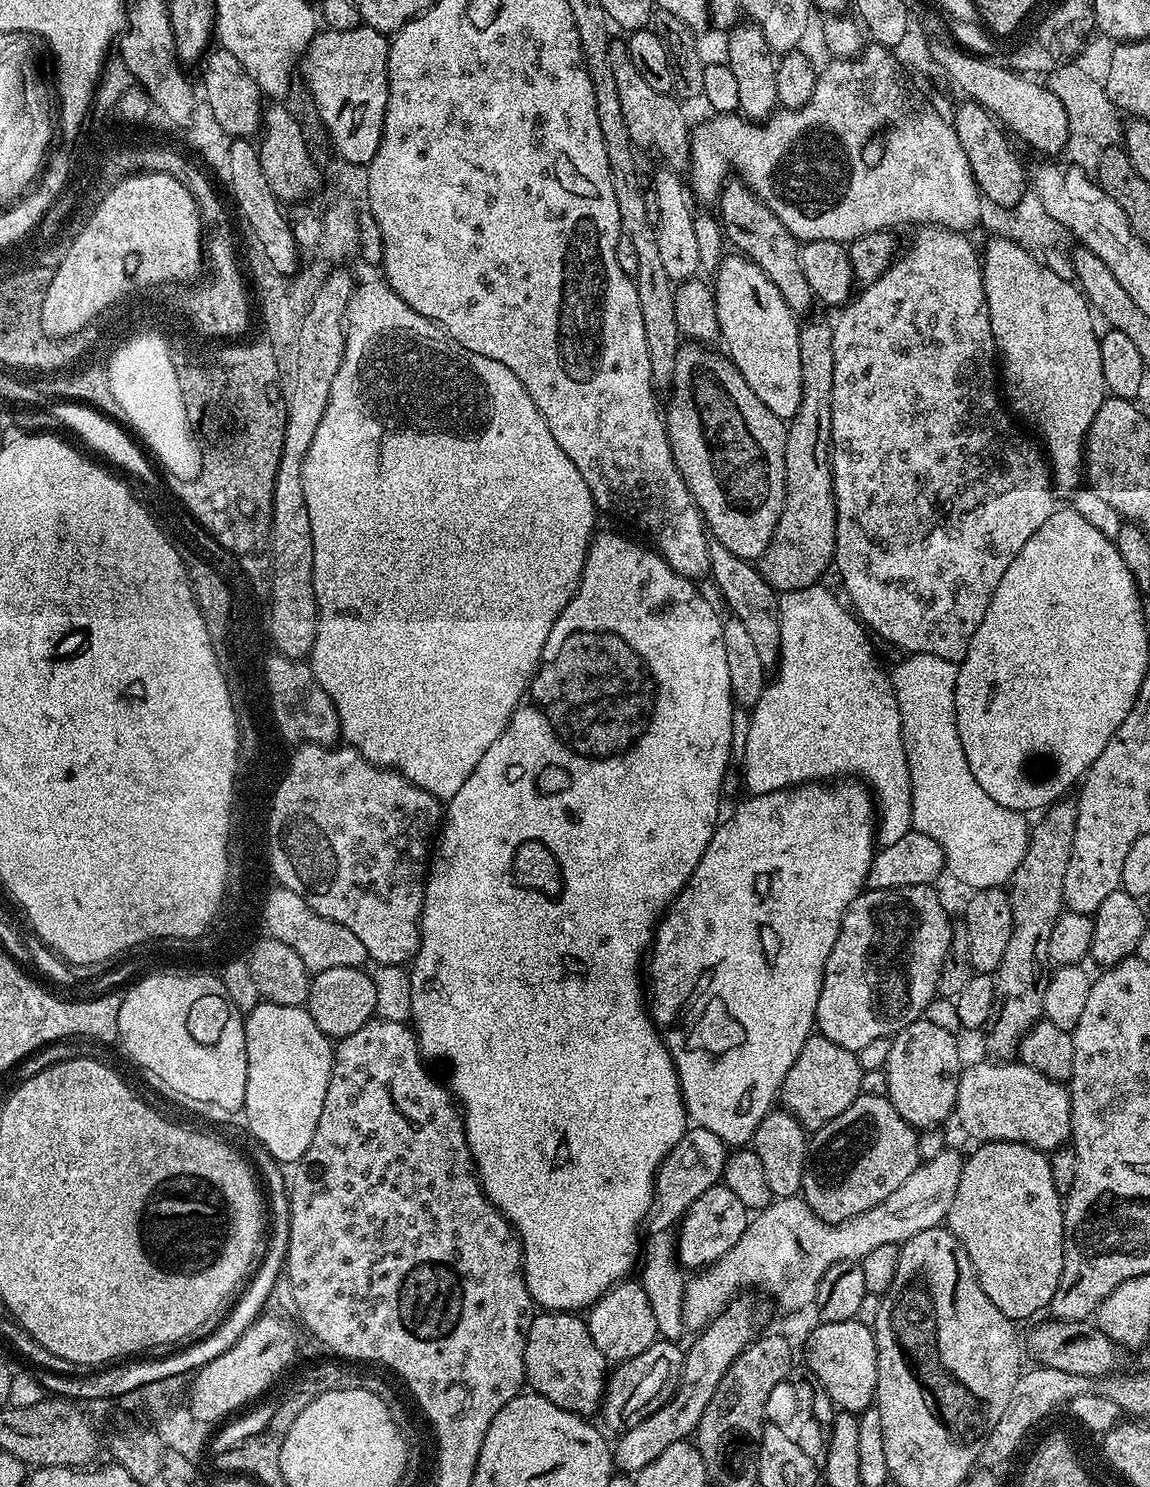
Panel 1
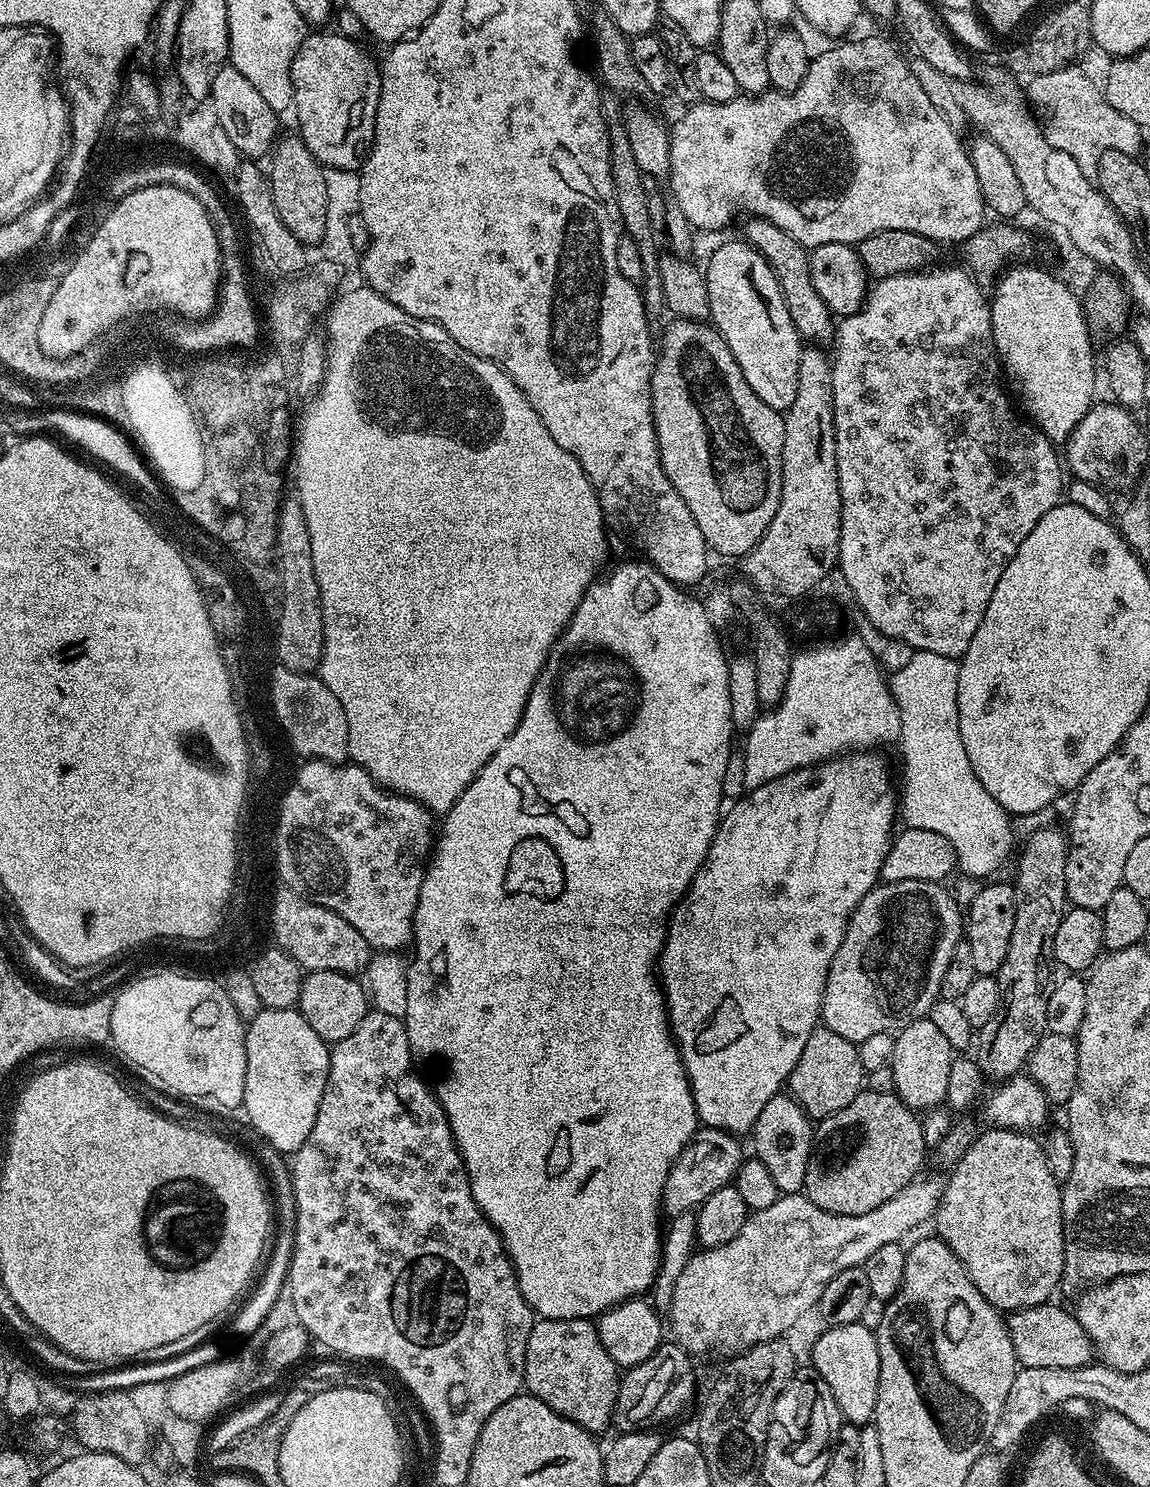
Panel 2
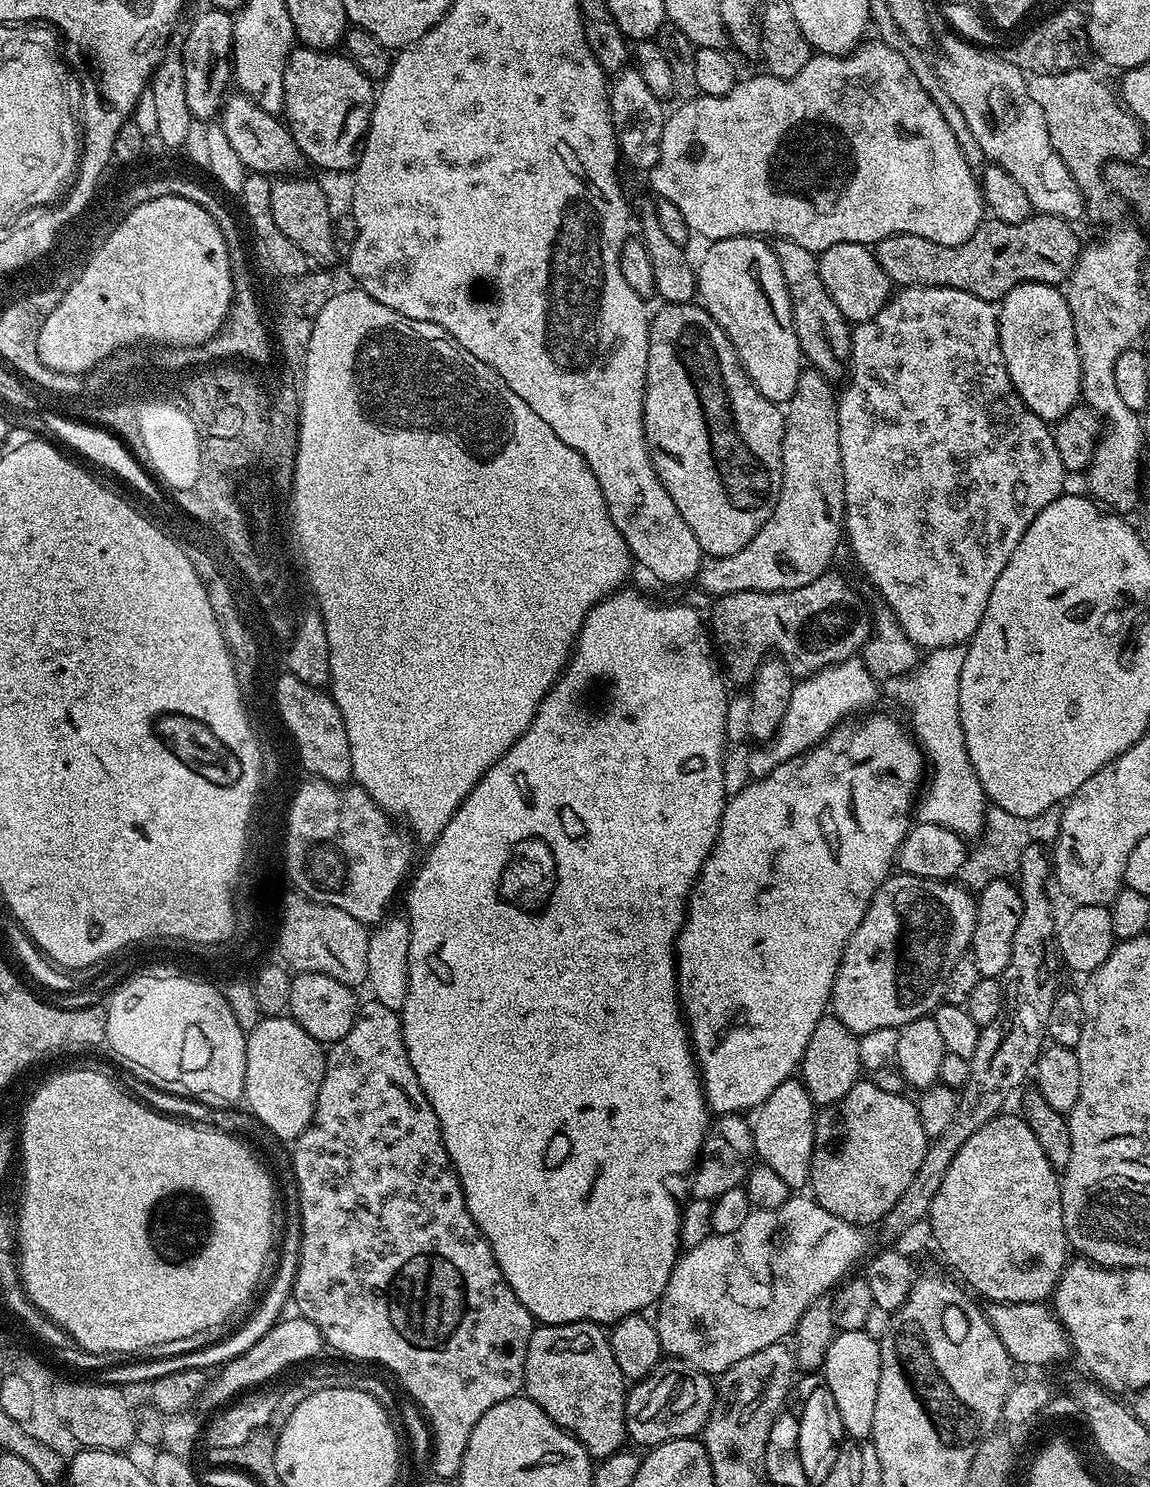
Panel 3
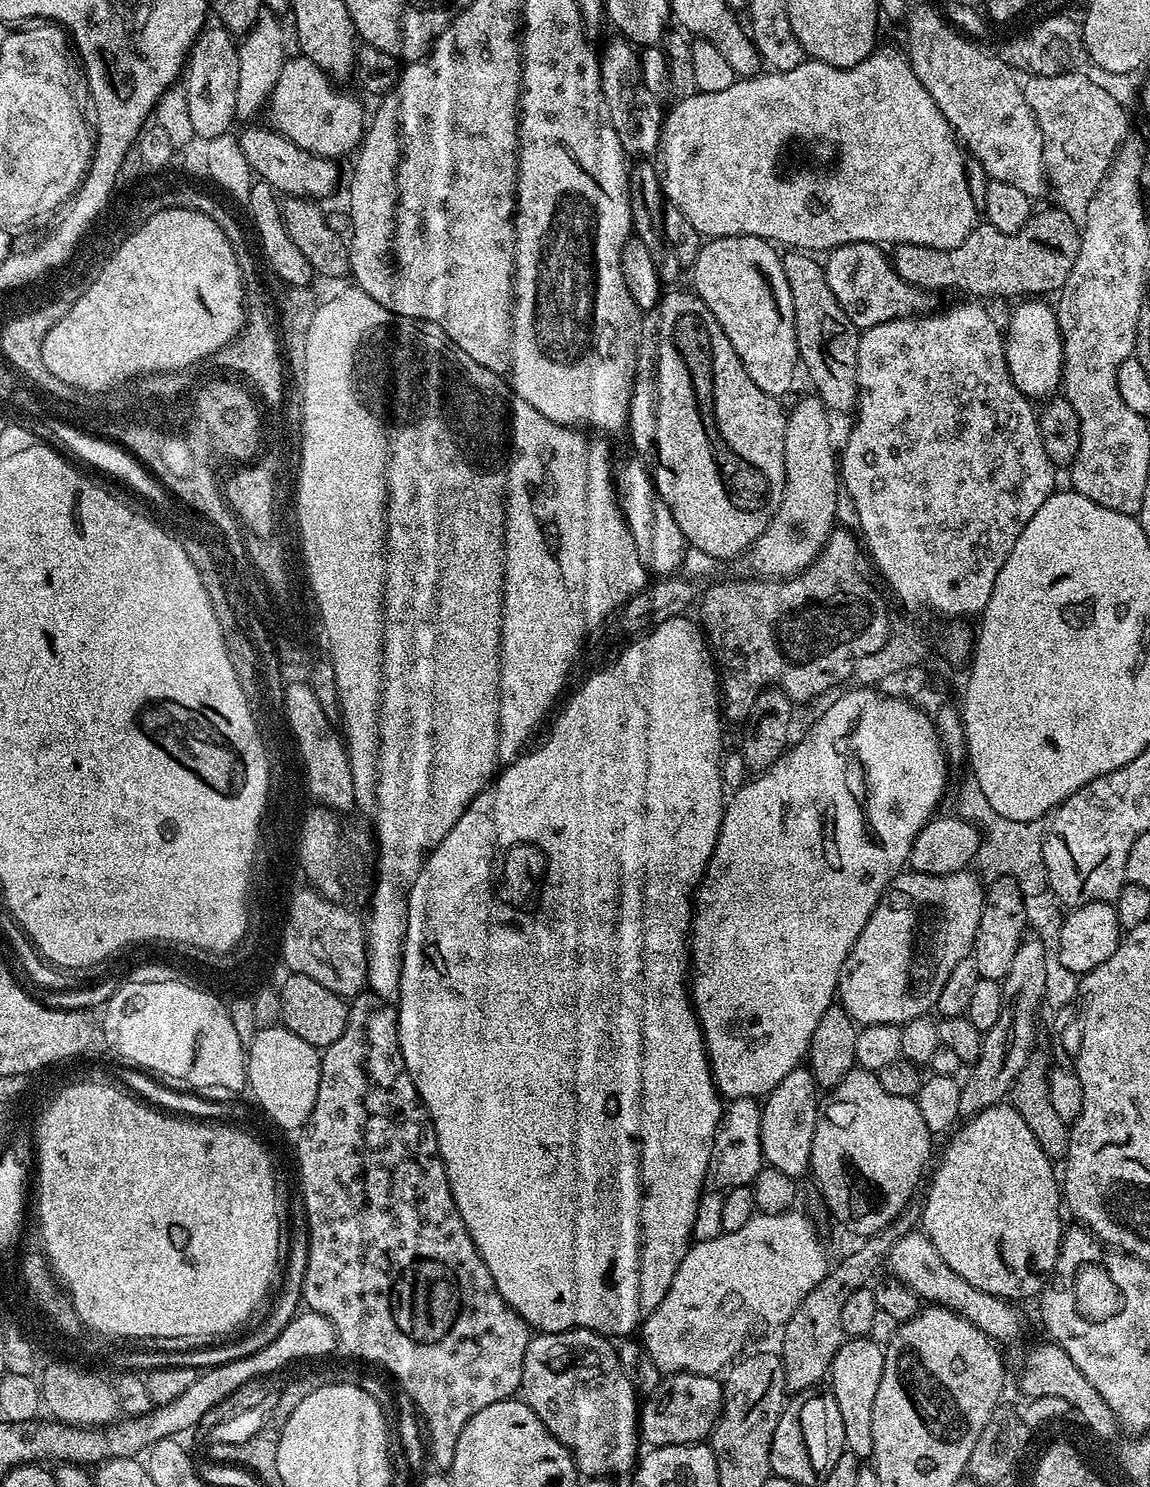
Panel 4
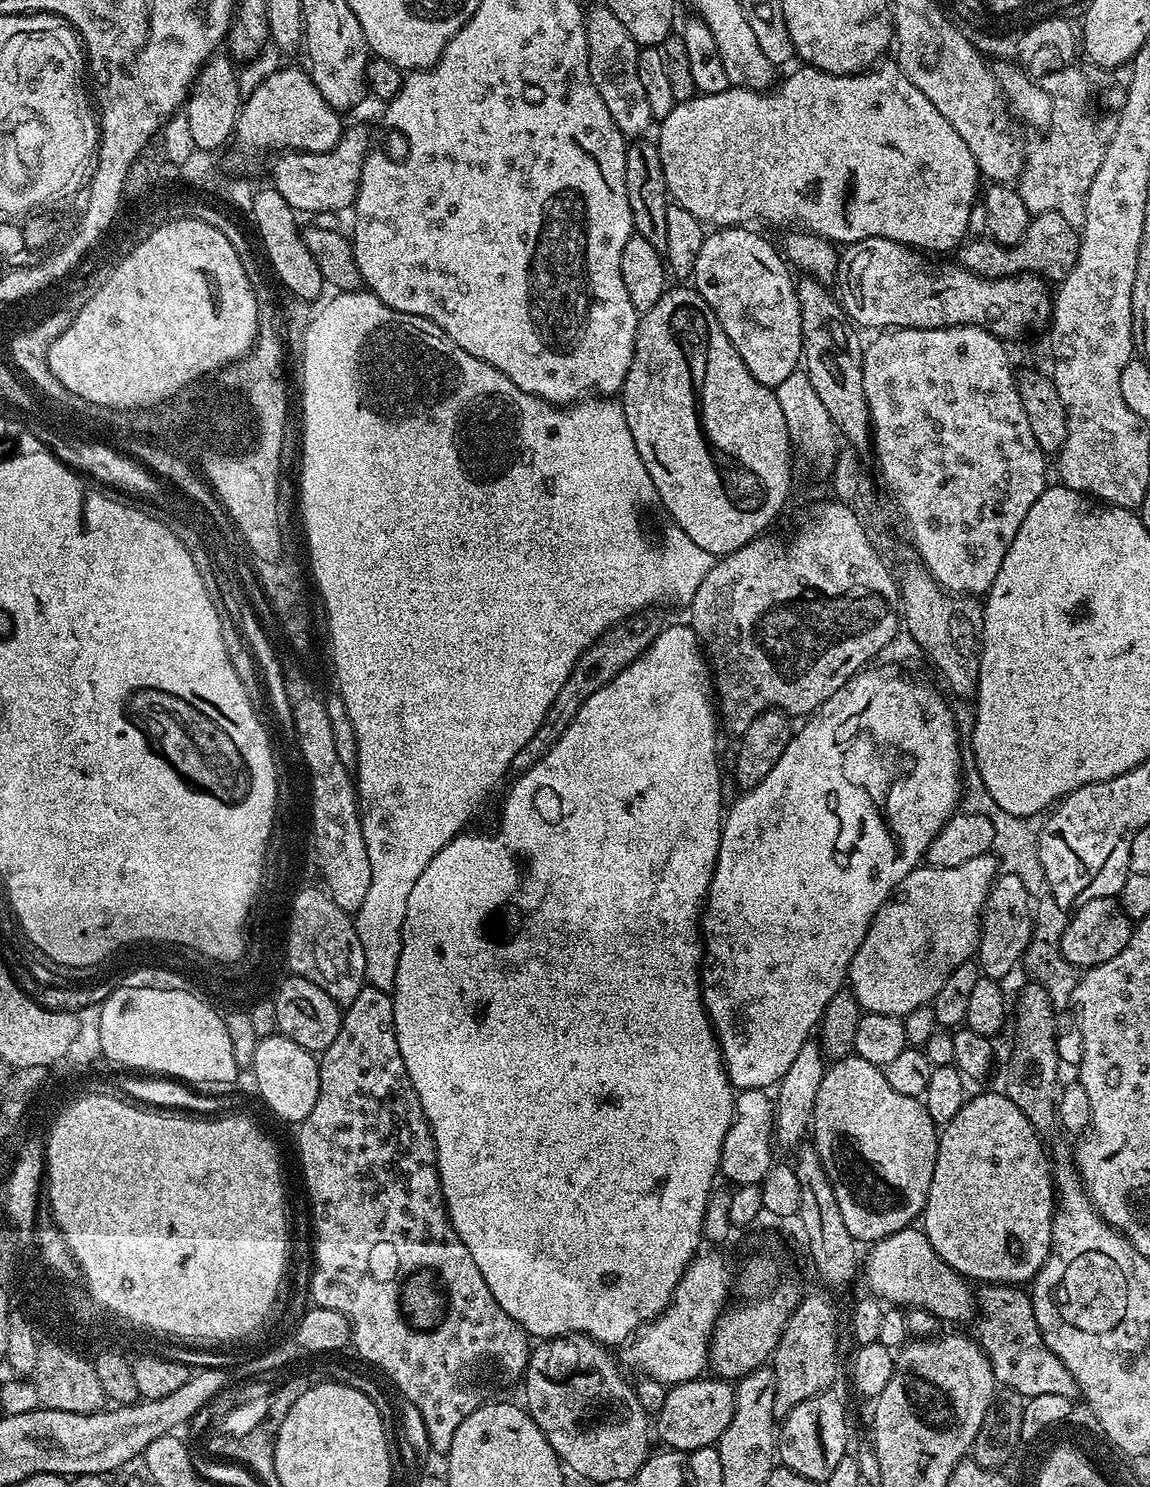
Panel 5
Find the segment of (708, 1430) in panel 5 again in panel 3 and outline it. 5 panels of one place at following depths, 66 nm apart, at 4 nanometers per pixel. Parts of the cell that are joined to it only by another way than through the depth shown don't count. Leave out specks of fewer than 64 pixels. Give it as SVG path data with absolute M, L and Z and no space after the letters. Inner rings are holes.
M661 1359L650 1379L635 1381L624 1398L624 1421L628 1440L655 1446L671 1440L686 1440L701 1435L714 1406L716 1385L707 1372L699 1372L684 1360Z

